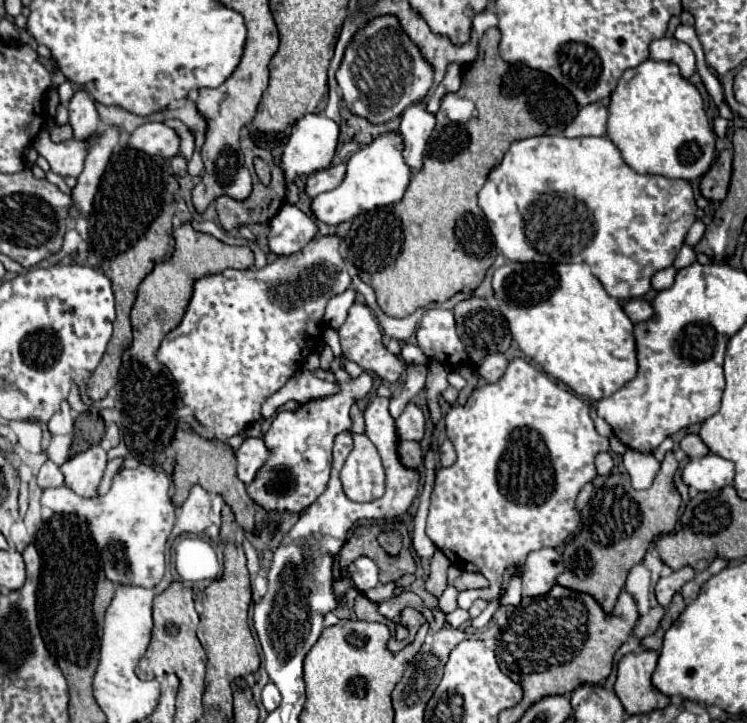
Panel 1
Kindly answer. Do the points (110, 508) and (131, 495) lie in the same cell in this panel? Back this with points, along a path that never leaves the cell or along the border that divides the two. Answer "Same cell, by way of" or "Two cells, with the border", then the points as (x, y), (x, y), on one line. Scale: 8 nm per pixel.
Same cell, by way of (120, 500)

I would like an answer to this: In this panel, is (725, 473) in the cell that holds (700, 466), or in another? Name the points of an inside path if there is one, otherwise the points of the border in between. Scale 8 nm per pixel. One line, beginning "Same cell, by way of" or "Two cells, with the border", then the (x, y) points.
Same cell, by way of (707, 465)

